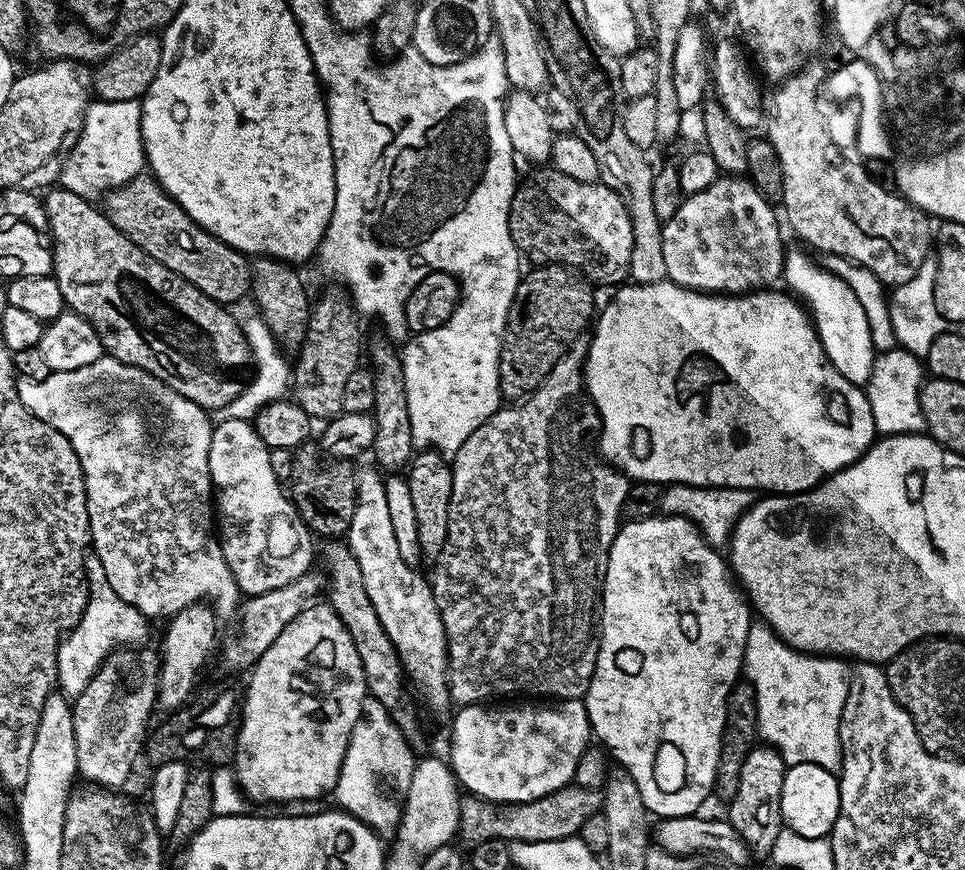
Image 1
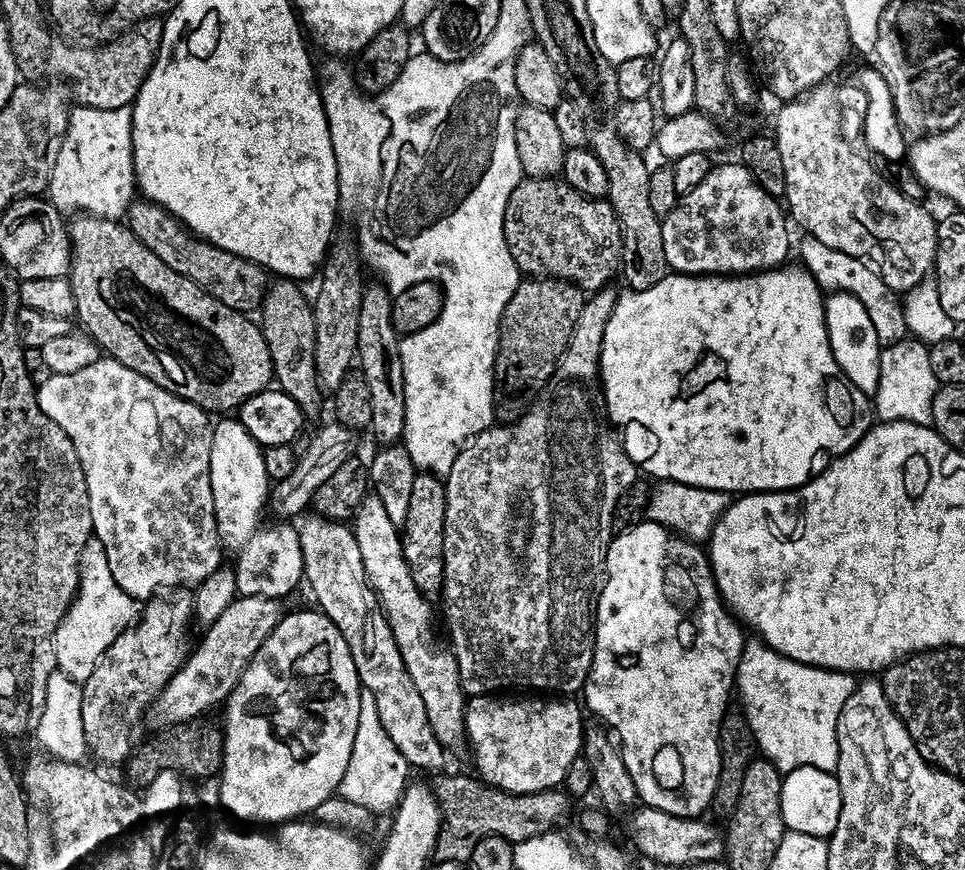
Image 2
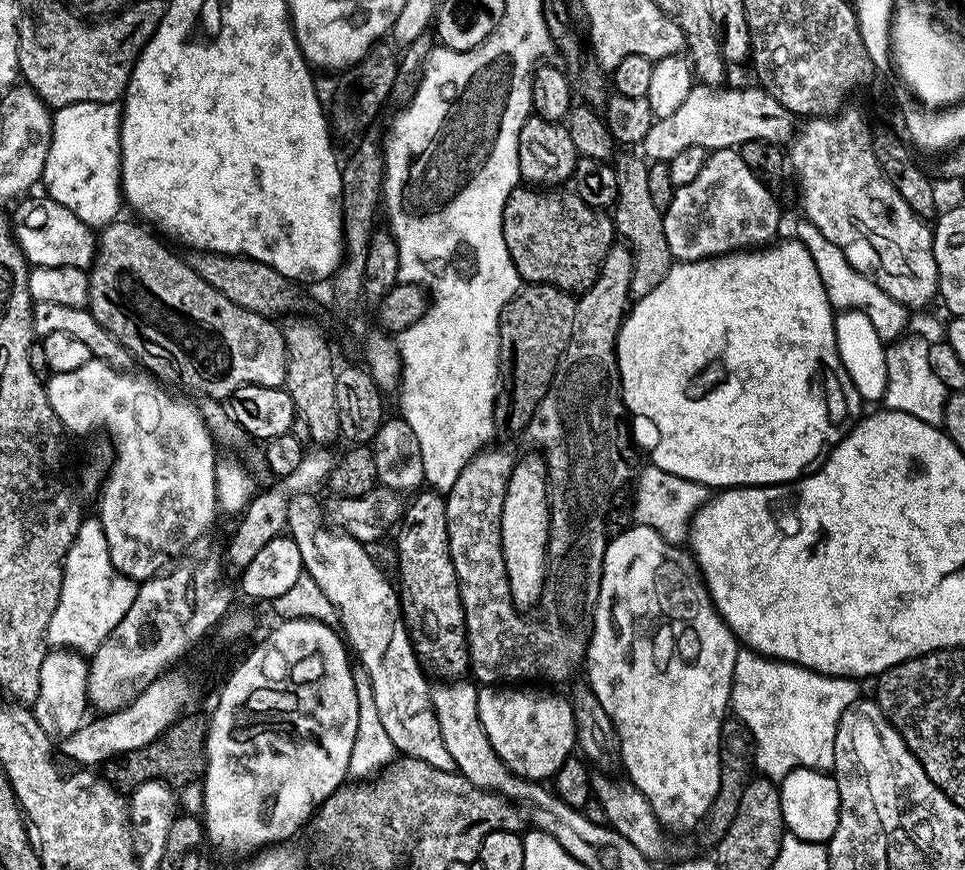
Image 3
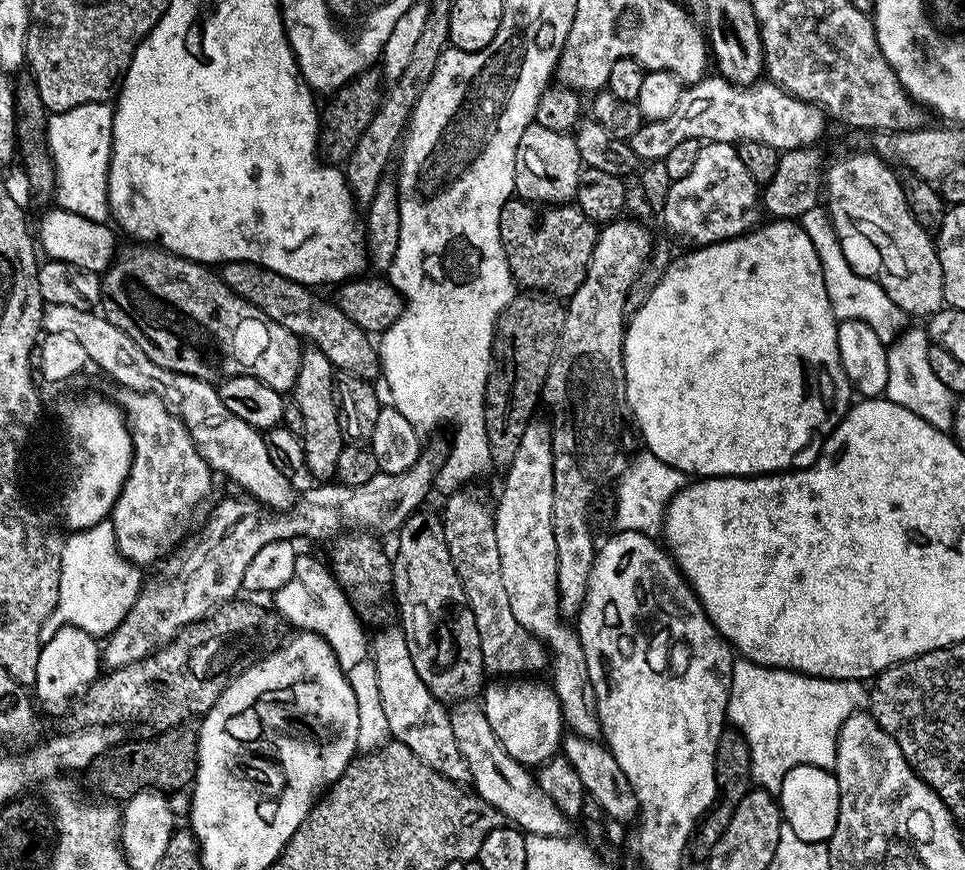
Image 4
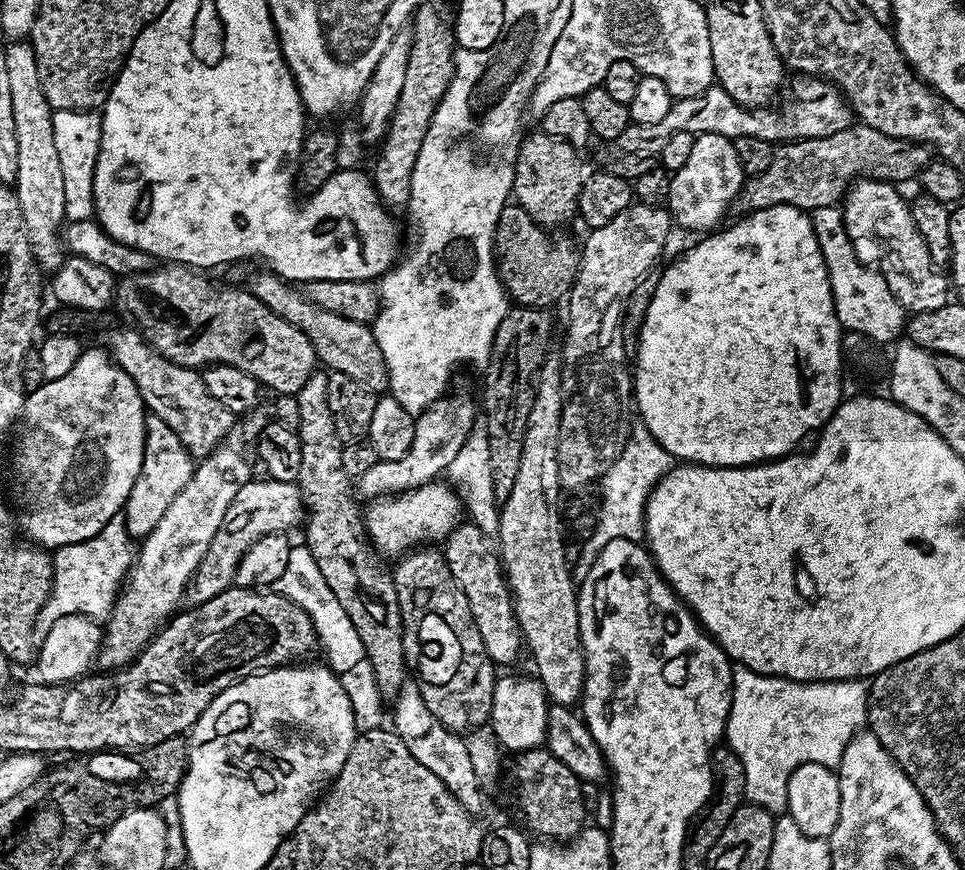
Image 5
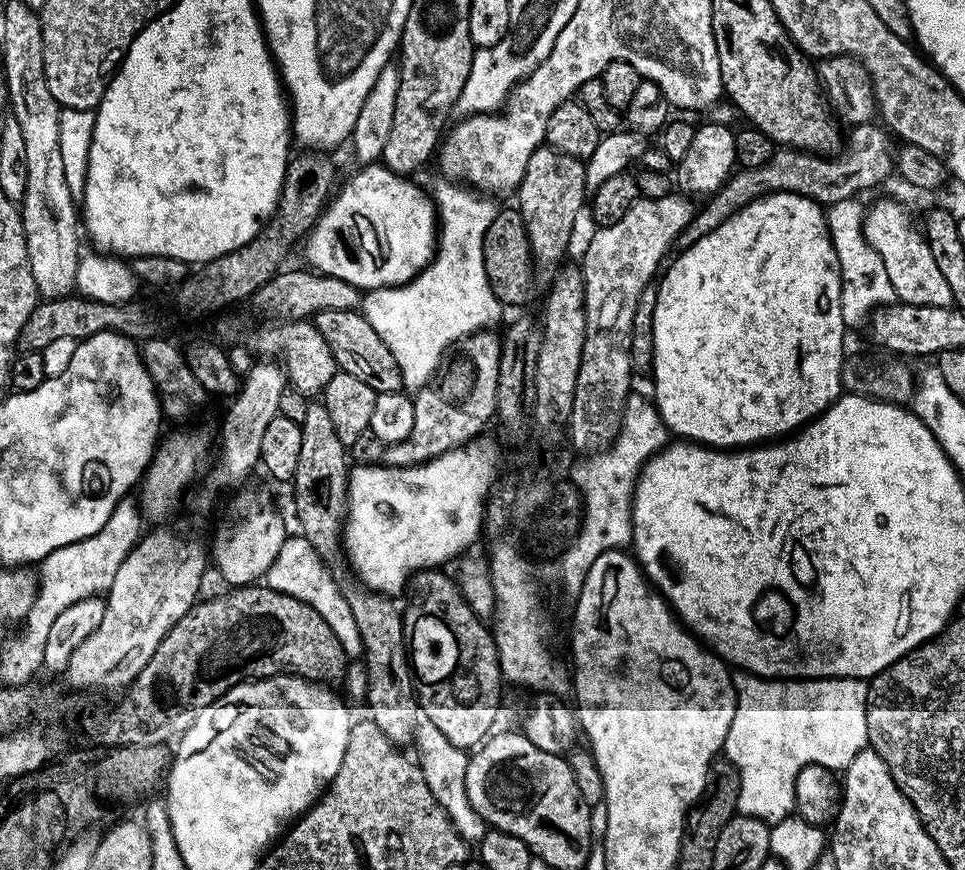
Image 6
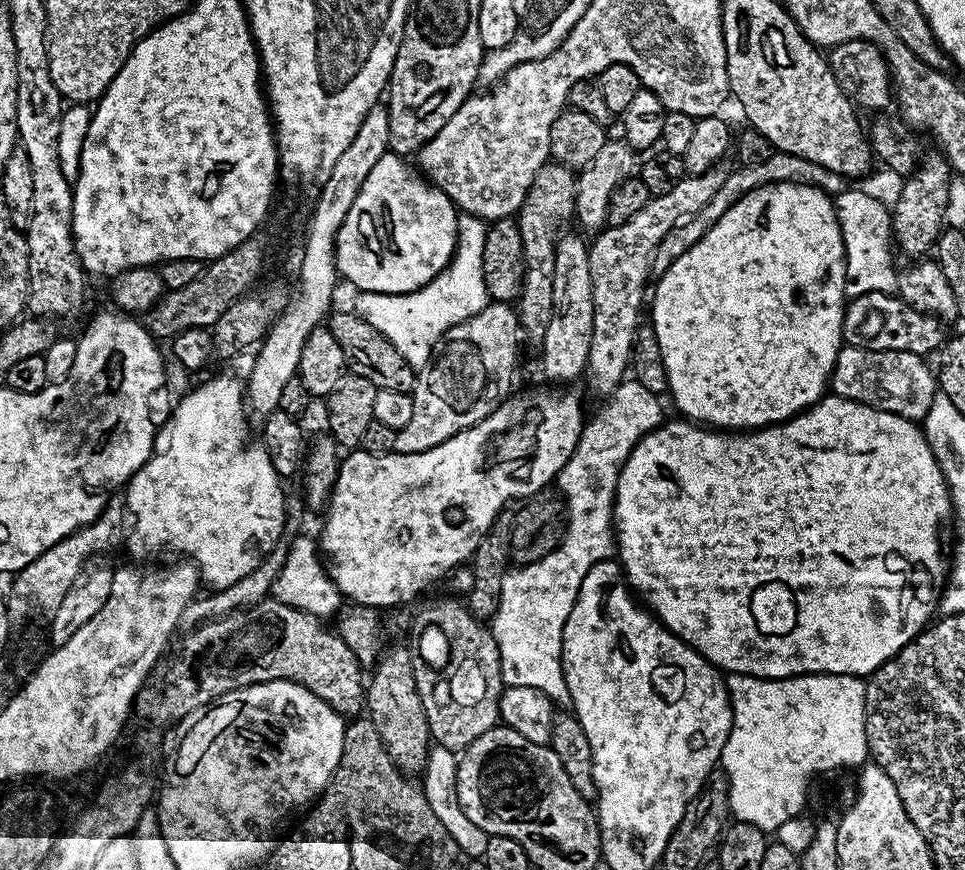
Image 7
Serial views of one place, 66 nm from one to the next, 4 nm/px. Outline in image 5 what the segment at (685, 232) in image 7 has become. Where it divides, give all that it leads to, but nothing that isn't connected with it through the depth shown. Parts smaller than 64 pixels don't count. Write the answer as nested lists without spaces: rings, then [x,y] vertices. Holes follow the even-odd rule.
[[[859,122],[838,134],[826,138],[810,138],[781,143],[774,152],[770,167],[763,173],[747,177],[729,211],[736,216],[747,215],[774,205],[794,205],[804,211],[831,204],[839,205],[857,178],[887,180],[903,185],[903,180],[915,181],[920,171],[930,163],[927,144],[912,144],[894,138]]]

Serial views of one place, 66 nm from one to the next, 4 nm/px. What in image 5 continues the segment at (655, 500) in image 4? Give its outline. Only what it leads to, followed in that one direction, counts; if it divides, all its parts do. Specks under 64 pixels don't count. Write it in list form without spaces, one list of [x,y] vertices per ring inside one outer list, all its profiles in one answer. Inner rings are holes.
[[[636,426],[632,429],[632,435],[628,437],[622,454],[606,470],[606,474],[599,481],[598,491],[600,498],[599,516],[597,526],[592,534],[583,541],[584,549],[580,557],[574,560],[574,572],[577,577],[584,577],[590,570],[590,566],[596,561],[596,556],[604,547],[615,540],[645,539],[644,534],[644,507],[648,496],[652,493],[656,483],[666,475],[674,466],[674,457],[658,443],[648,429]]]

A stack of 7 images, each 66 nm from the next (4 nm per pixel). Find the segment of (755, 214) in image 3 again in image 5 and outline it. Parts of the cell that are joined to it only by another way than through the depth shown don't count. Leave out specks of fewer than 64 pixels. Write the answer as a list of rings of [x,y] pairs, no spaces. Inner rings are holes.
[[[699,134],[687,162],[682,165],[682,170],[671,173],[671,178],[666,207],[672,214],[675,227],[685,228],[688,232],[700,232],[696,234],[708,234],[725,223],[724,215],[729,215],[729,208],[742,190],[746,175],[739,161],[734,140],[722,134]]]

